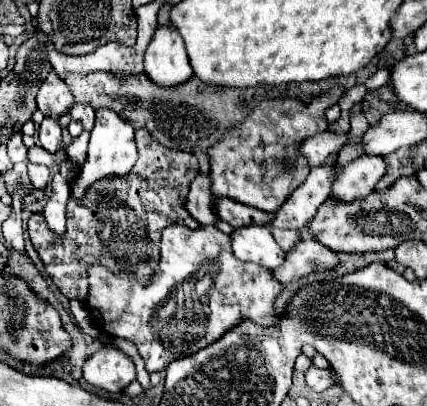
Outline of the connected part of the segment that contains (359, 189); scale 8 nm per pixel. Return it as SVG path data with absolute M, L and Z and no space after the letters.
M358 158L338 172L330 196L340 200L366 198L376 188L376 182L384 176L384 172L386 164L382 158Z

